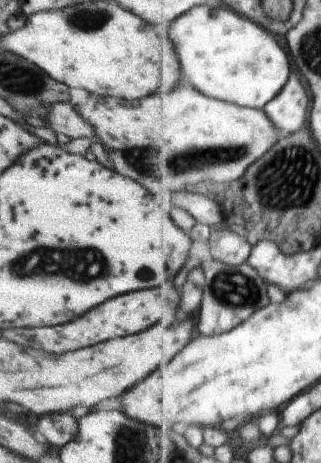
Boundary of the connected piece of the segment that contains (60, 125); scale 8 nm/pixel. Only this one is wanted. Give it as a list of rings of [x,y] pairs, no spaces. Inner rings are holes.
[[[70,101],[54,103],[44,119],[48,123],[47,128],[55,134],[64,134],[70,139],[95,136],[95,128],[75,113],[75,106]]]

